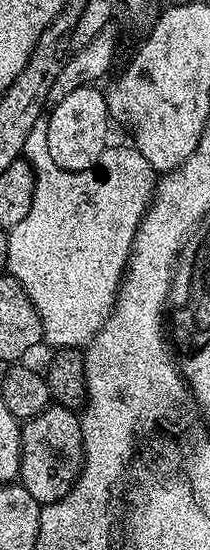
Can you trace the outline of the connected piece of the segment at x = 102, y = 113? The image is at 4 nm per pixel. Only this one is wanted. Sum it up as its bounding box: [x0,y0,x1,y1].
[43,85,111,171]

